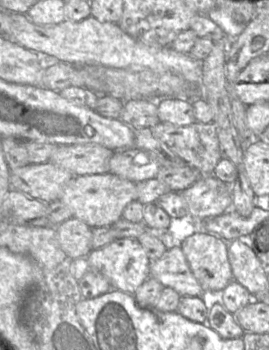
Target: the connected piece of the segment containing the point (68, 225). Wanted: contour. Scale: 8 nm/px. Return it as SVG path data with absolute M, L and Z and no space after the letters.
M72 217L55 227L61 249L71 259L87 257L92 250L92 228Z

